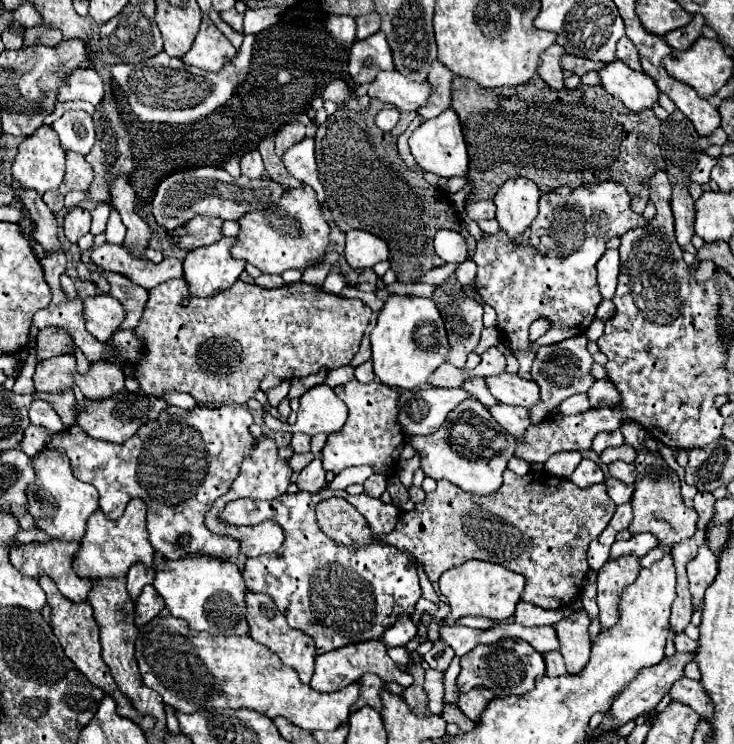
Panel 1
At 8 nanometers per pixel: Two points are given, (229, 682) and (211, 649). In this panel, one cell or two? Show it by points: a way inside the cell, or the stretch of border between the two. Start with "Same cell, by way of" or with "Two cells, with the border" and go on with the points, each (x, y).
Same cell, by way of (215, 671)

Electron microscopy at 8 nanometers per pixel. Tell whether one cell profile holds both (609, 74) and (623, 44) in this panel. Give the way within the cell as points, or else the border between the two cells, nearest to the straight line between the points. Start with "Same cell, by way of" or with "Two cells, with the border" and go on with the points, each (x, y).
Two cells, with the border (617, 58), (620, 61), (622, 61), (622, 63), (628, 65), (630, 69), (635, 69), (636, 71), (641, 72), (643, 70)

